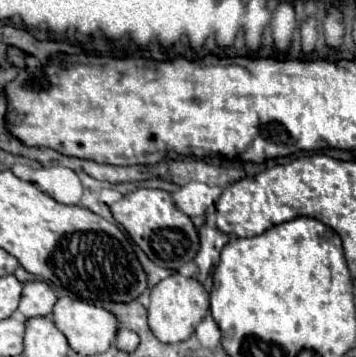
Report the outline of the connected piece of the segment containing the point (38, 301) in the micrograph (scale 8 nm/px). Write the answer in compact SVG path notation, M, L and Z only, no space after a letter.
M27 281L27 283L23 283L23 295L21 295L19 311L27 319L51 315L55 303L57 303L57 295L45 281Z

